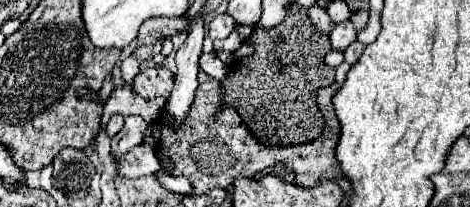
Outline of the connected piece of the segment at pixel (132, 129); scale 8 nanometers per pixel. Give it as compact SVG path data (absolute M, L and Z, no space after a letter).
M138 115L126 117L126 123L124 123L122 131L112 139L112 157L114 157L114 161L116 161L116 157L126 155L132 147L136 147L144 141L146 127L148 127L148 123L142 117L138 117Z

